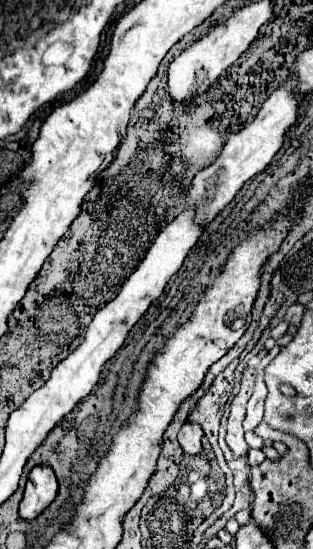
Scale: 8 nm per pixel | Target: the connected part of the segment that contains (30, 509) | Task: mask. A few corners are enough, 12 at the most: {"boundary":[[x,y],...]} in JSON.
{"boundary":[[50,467],[28,475],[20,519],[32,521],[56,499]]}

